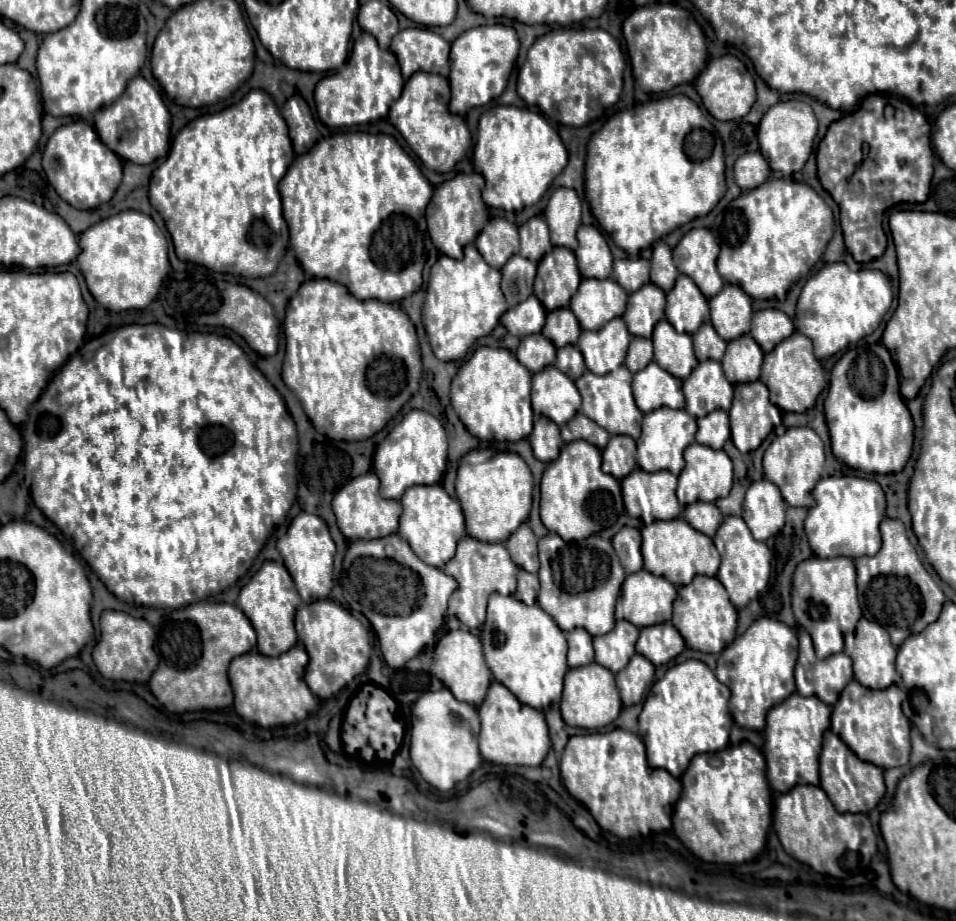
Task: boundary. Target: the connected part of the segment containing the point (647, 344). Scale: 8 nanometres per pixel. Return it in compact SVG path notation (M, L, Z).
M633 337L625 357L625 367L637 373L639 369L645 369L647 363L651 361L653 361L653 341L645 337Z

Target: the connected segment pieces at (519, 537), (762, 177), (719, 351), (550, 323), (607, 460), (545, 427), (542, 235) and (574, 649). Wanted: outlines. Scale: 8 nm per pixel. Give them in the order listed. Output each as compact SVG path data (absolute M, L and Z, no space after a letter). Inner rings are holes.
M527 523L519 525L515 533L505 541L507 551L511 553L511 559L525 571L537 573L539 569L539 559L537 559L537 537L531 531Z
M755 151L755 153L745 153L735 161L733 173L735 173L735 183L747 191L747 189L755 189L763 181L767 181L771 171L769 171L769 165L763 159L763 155L759 151Z
M703 323L699 327L699 331L693 335L693 345L695 345L695 357L699 361L707 361L707 359L721 361L727 347L727 343L715 333L711 323Z
M555 309L547 313L547 323L541 333L549 341L553 341L555 347L575 345L581 335L581 325L577 317L571 313L571 309Z
M627 435L611 437L607 449L603 449L601 453L603 453L603 471L617 479L627 477L635 467L635 441Z
M547 417L535 419L529 443L533 447L535 457L543 463L549 463L549 461L557 459L557 455L561 451L561 445L563 445L561 435L559 435L559 427Z
M531 217L527 223L519 227L519 237L521 237L521 249L519 255L527 257L529 261L539 261L545 253L553 249L549 241L549 229L543 217Z
M573 629L571 633L565 633L569 643L567 663L569 667L583 667L593 661L593 637L585 629Z

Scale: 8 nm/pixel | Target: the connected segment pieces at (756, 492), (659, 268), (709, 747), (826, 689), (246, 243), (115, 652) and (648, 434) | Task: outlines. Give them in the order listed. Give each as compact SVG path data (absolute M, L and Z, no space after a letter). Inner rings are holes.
M761 479L753 483L745 493L743 519L747 521L753 537L757 541L765 541L771 535L779 533L779 529L783 527L785 509L787 503L783 501L779 487L771 485L771 481L767 479Z
M657 241L653 245L653 257L651 257L651 281L659 285L663 291L669 291L677 279L679 271L673 263L671 247L665 241Z
M687 659L673 665L653 683L639 715L639 737L645 743L649 765L665 769L673 777L681 777L691 757L725 749L733 725L727 707L729 697L729 687L723 685L703 661Z
M797 629L797 635L799 635L799 653L801 653L801 657L807 659L807 665L811 669L811 681L813 681L815 695L823 703L835 705L837 699L841 697L845 685L853 679L851 659L845 653L835 653L823 661L819 661L813 653L811 637L803 629Z
M261 89L249 91L239 103L189 121L173 139L169 157L153 171L149 183L151 205L161 213L171 233L175 253L181 261L199 263L211 271L233 273L241 277L271 275L287 249L287 231L283 233L283 209L277 183L295 159L287 123L275 101Z
M103 611L99 619L101 637L93 647L93 661L99 673L113 681L141 681L145 683L155 671L159 659L153 649L155 629L145 621L123 611Z
M659 407L651 413L643 415L643 431L641 437L637 439L636 462L643 471L661 471L667 469L675 475L681 473L685 467L683 461L683 451L689 443L695 441L695 431L697 423L695 417L691 417L685 409L669 409L669 407Z

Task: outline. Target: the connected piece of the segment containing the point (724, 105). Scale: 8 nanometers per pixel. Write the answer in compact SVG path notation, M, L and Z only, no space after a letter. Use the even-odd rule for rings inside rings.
M723 55L723 57L713 57L709 59L707 67L695 81L695 89L703 99L705 109L719 121L731 121L739 119L749 113L751 105L755 103L755 83L753 77L749 75L747 67L733 55Z

